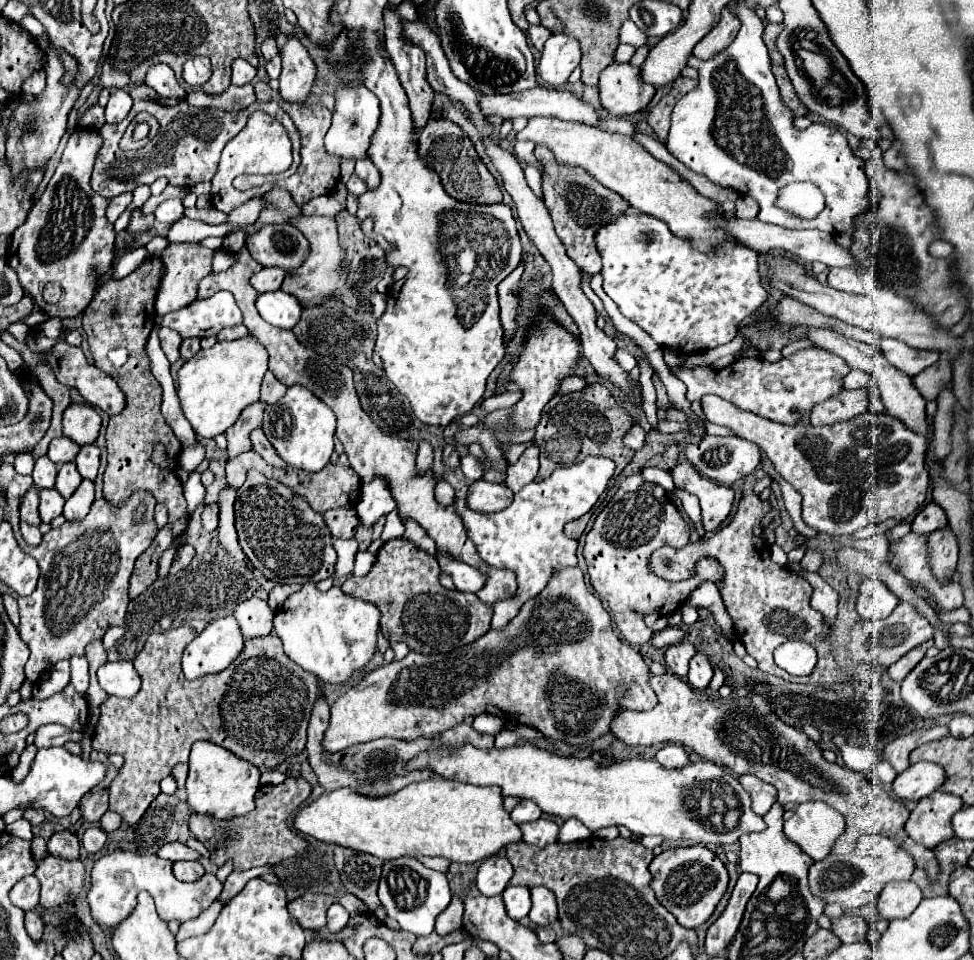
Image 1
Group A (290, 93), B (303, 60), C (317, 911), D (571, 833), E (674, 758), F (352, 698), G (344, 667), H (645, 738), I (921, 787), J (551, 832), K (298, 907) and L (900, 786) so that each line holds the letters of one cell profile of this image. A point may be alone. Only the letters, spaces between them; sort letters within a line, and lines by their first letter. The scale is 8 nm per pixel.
A B
C K
D
E
F
G
H
I L
J

